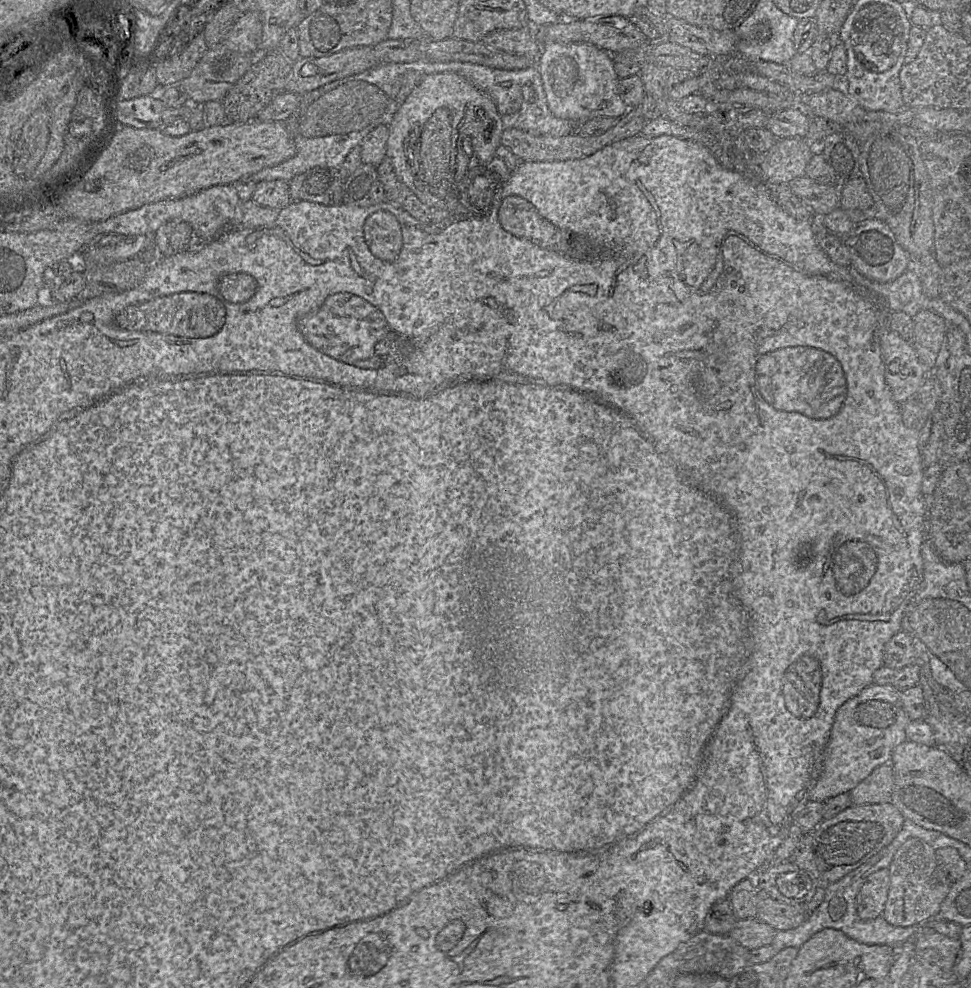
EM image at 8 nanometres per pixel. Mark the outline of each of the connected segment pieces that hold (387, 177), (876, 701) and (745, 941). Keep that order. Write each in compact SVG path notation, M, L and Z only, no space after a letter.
M384 158L376 166L378 178L383 185L387 202L390 202L406 212L412 217L423 223L438 223L448 217L447 210L429 208L422 203L418 197L401 182L391 161Z
M871 684L858 695L843 703L836 711L830 731L828 743L825 747L823 770L815 784L809 801L825 802L831 797L850 792L878 766L891 761L895 747L907 739L906 726L910 722L901 700L901 690L892 684Z
M758 918L738 920L734 928L728 933L737 943L748 950L768 946L773 942L775 930Z

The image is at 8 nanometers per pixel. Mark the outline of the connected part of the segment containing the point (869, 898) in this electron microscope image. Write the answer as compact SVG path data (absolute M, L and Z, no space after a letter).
M883 868L869 875L856 897L857 913L862 920L881 916L890 887L889 869Z

